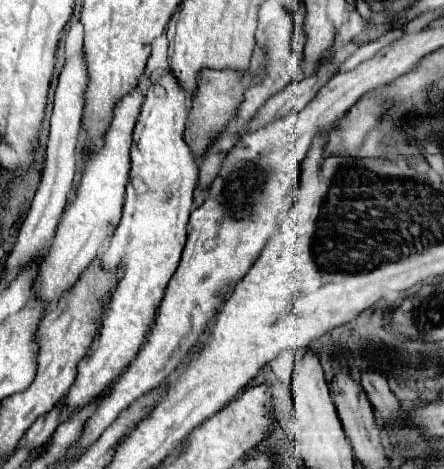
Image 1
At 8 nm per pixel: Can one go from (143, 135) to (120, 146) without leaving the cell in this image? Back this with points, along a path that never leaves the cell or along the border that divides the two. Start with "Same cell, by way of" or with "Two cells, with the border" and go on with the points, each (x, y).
Two cells, with the border (118, 226), (124, 208), (126, 185), (129, 181), (131, 169), (133, 134), (137, 124)

